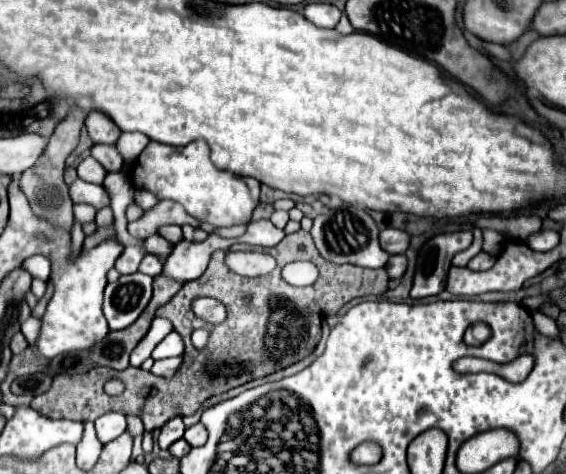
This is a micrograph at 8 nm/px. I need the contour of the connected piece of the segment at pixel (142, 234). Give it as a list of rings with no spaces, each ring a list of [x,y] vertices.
[[[159,201],[155,207],[145,211],[141,219],[129,223],[129,233],[137,239],[147,239],[149,235],[155,235],[163,225],[185,225],[185,223],[193,227],[199,225],[199,221],[187,215],[177,203]]]

